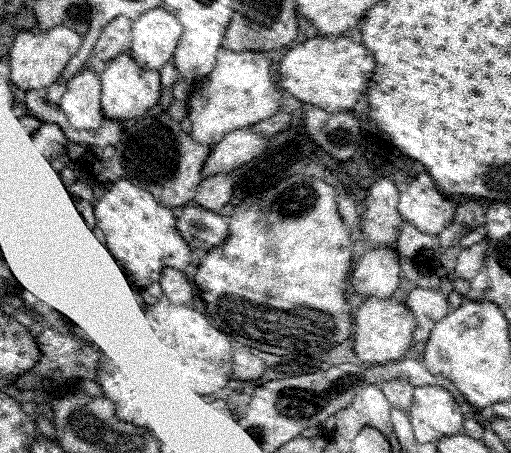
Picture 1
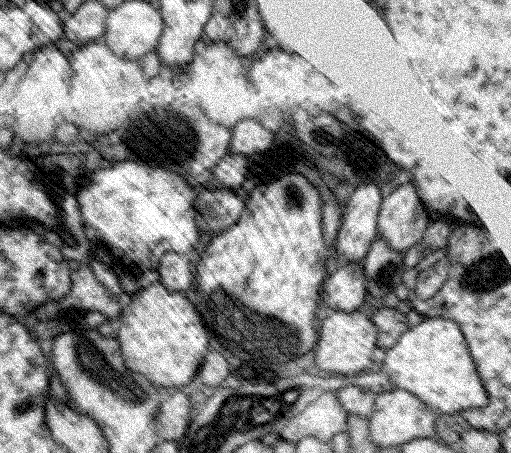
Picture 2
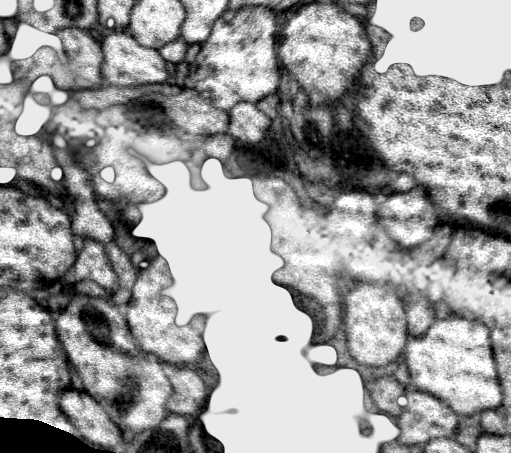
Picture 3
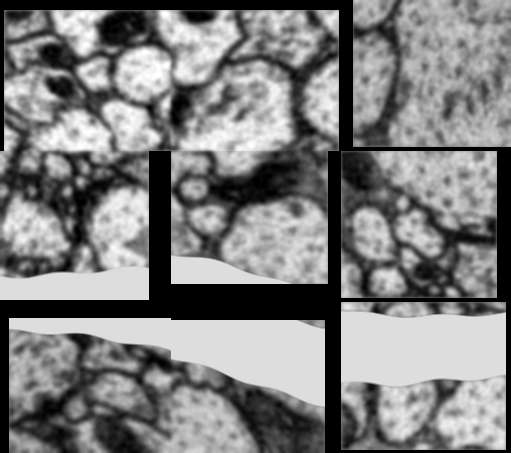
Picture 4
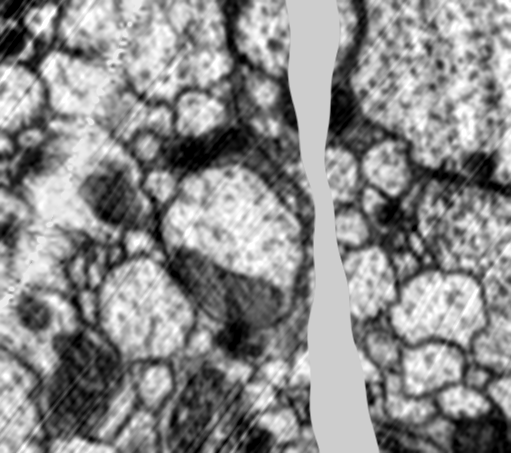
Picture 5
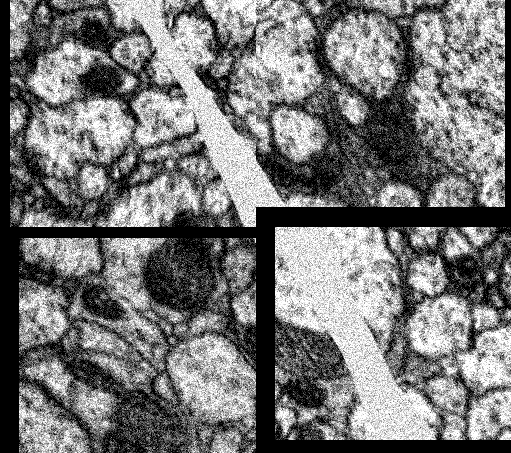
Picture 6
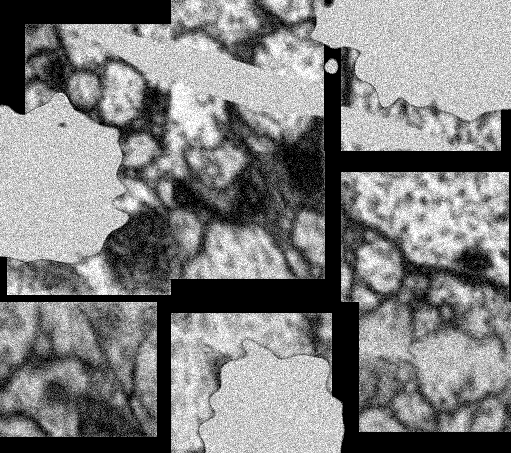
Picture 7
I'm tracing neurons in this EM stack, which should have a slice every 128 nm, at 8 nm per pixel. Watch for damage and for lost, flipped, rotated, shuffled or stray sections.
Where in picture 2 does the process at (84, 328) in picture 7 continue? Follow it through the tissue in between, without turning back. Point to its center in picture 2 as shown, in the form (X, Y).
(87, 294)

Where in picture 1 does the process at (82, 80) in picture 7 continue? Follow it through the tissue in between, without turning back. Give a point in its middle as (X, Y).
(117, 37)

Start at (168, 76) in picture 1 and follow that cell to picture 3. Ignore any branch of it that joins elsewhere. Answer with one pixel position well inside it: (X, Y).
(176, 52)

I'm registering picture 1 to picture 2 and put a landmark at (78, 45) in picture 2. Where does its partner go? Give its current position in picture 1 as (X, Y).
(108, 61)

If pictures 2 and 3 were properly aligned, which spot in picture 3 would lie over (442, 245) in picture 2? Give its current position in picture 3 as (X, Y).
(453, 246)

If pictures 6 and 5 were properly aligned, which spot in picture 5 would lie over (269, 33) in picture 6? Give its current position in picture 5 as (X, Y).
(187, 11)

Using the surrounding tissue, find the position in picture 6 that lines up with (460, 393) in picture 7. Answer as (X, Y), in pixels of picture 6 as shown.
(496, 380)

